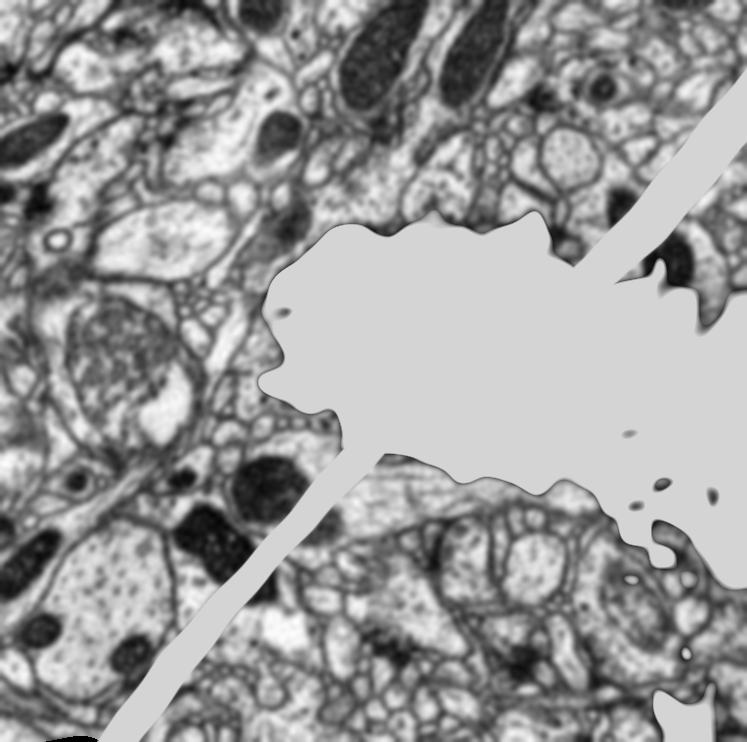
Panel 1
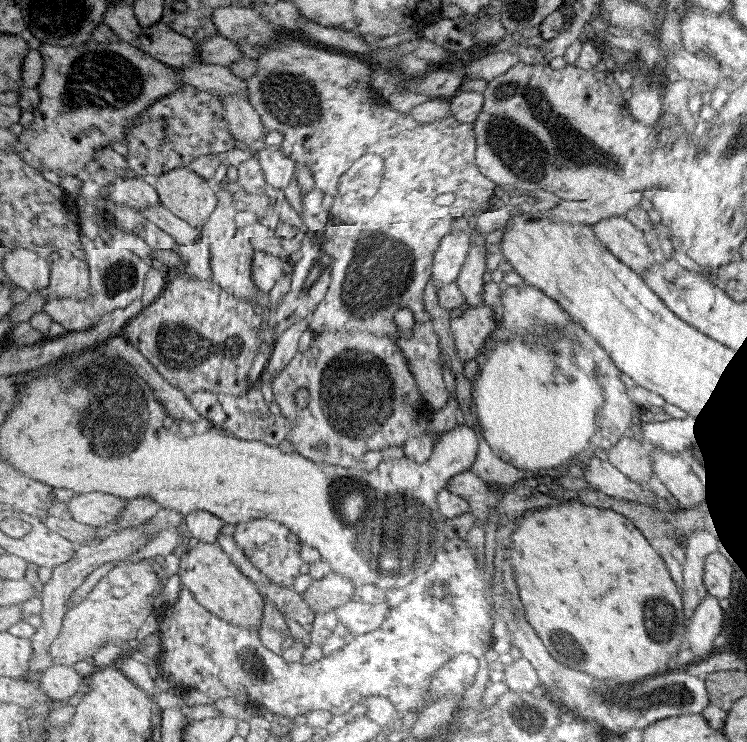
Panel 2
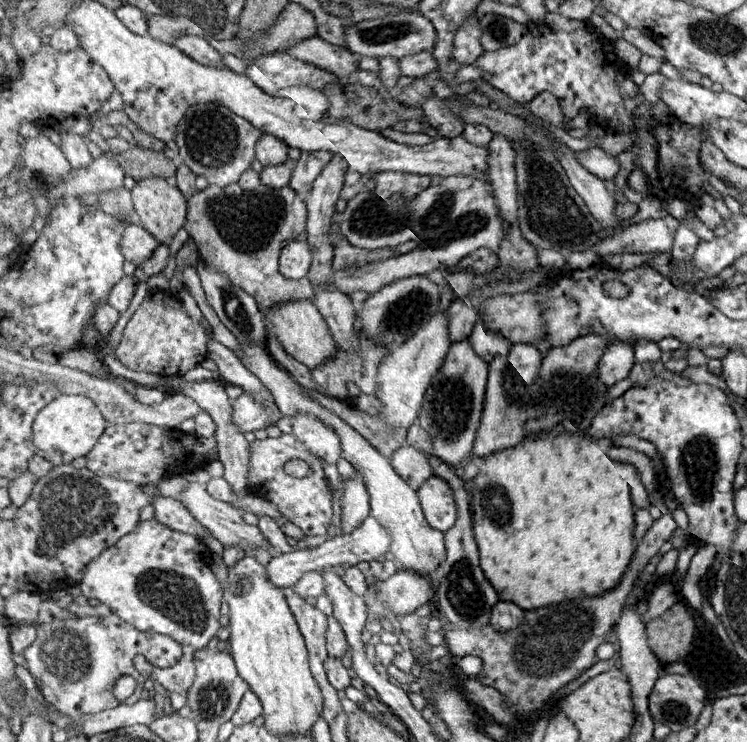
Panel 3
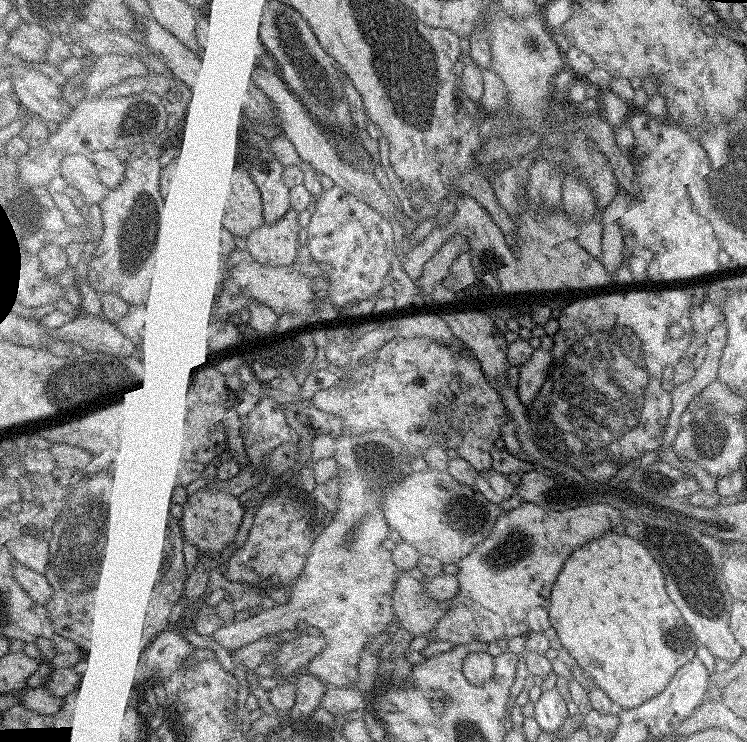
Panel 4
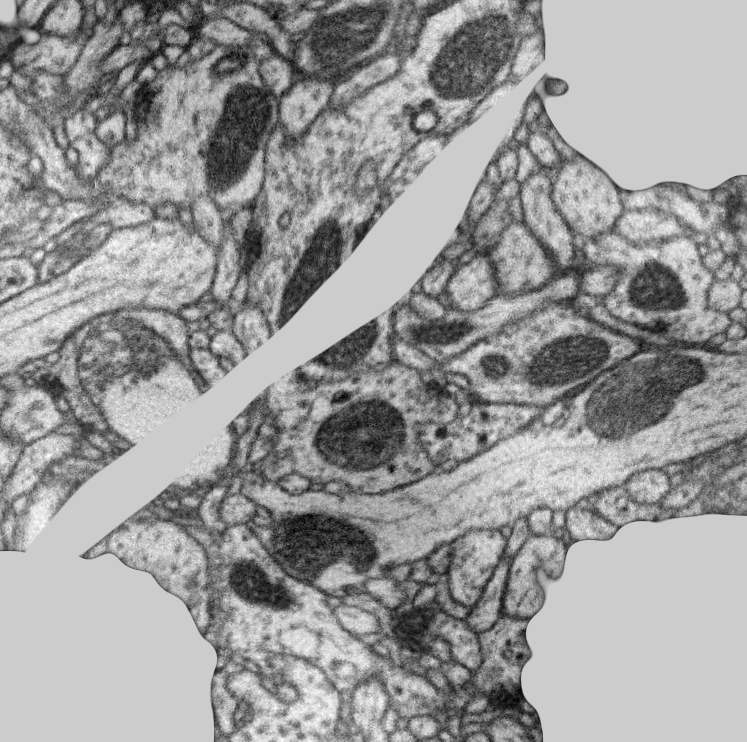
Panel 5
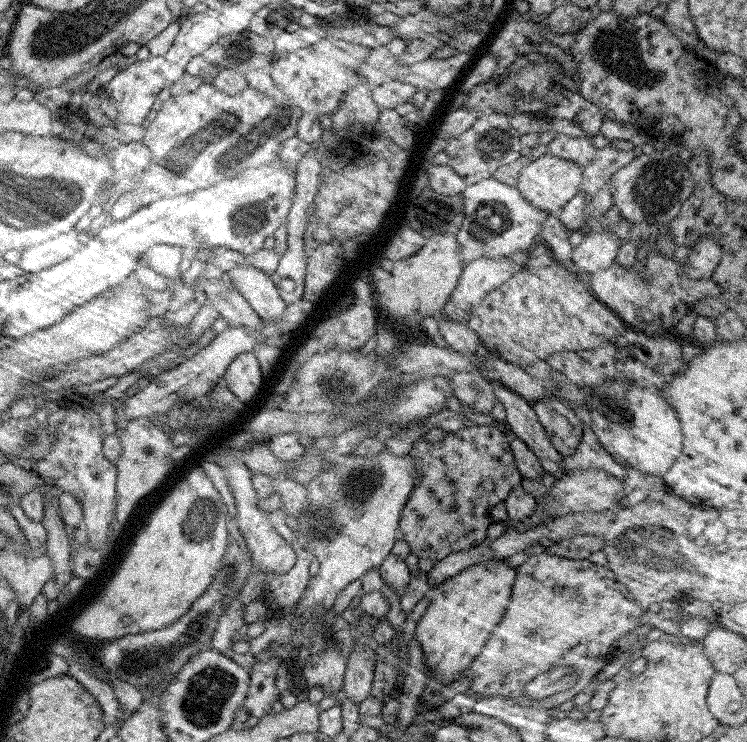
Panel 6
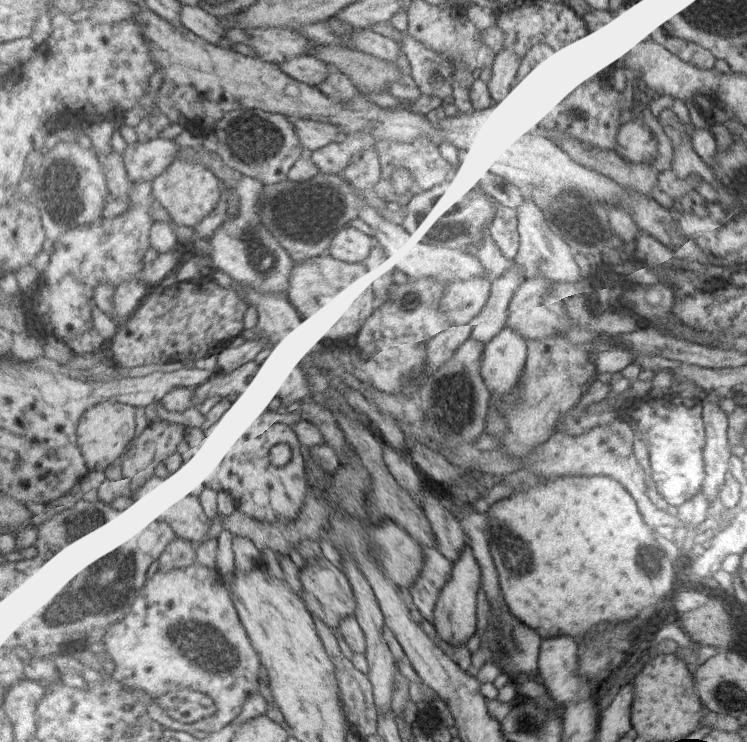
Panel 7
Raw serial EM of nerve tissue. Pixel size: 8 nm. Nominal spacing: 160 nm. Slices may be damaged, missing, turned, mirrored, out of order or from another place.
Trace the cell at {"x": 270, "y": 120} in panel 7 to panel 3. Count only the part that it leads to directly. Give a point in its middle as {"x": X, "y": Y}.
{"x": 210, "y": 141}

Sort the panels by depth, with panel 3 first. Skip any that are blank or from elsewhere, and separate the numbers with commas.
3, 7, 6, 2, 5, 1, 4

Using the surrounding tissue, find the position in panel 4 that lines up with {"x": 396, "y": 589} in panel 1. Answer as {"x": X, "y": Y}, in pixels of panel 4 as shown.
{"x": 346, "y": 564}

